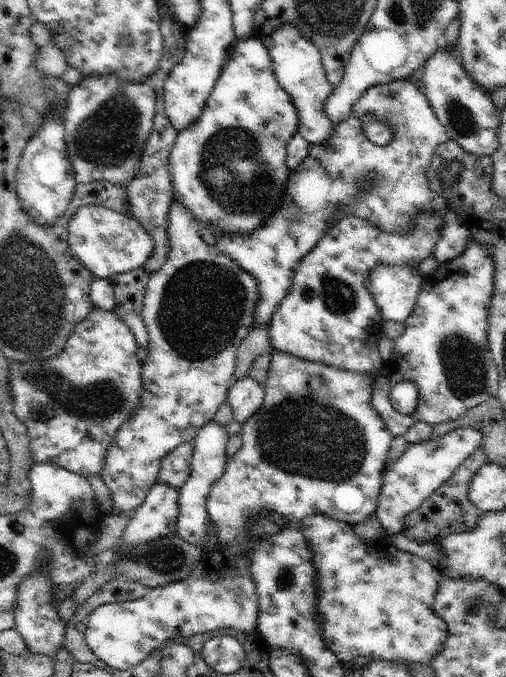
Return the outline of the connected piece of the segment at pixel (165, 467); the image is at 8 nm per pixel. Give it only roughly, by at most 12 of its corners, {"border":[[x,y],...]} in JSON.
{"border":[[192,441],[173,448],[156,482],[180,490],[190,474]]}

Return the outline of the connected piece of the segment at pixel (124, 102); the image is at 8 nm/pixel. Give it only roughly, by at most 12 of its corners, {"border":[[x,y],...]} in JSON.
{"border":[[88,76],[68,96],[77,184],[128,186],[156,114],[152,77]]}

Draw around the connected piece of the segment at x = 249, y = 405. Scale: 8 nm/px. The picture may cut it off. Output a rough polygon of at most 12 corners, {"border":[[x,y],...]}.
{"border":[[250,376],[228,391],[233,422],[244,426],[264,400],[264,389]]}

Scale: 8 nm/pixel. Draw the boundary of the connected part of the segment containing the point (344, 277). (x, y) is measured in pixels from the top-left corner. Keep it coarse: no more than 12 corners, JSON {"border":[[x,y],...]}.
{"border":[[344,216],[297,265],[272,349],[375,379],[376,264],[418,268],[444,220],[412,234]]}

